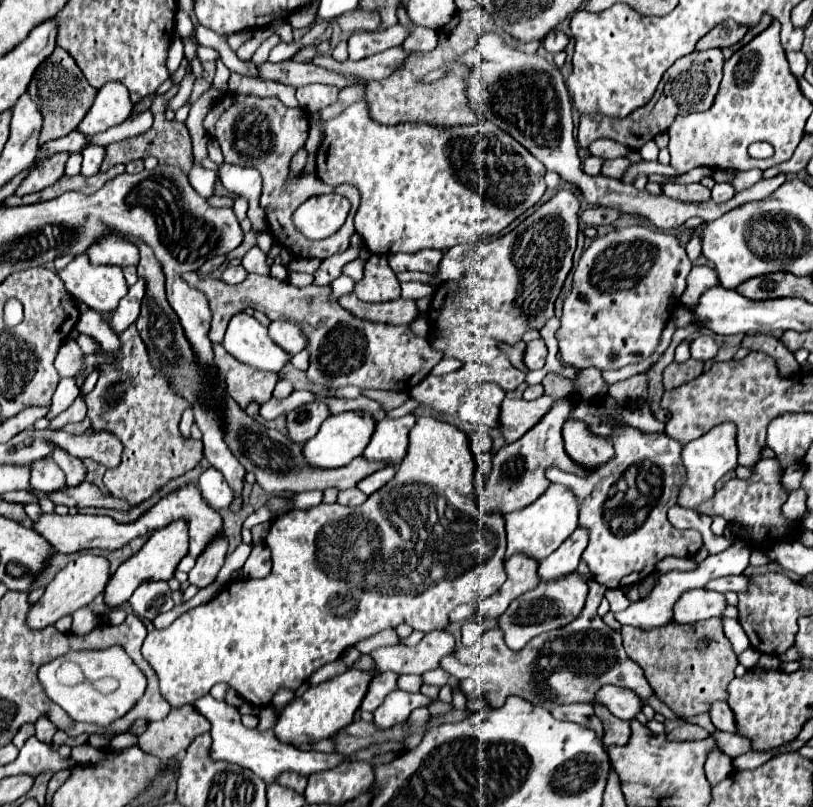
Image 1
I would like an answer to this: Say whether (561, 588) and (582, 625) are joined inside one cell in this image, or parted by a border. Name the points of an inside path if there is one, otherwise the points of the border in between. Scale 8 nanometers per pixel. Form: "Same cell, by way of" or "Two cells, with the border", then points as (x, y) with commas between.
Two cells, with the border (529, 642), (542, 633), (568, 625), (568, 623), (571, 623), (578, 617), (585, 605), (589, 591), (588, 580)

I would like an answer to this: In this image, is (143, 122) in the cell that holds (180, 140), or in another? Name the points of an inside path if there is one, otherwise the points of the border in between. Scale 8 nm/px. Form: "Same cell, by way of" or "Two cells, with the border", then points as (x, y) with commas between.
Two cells, with the border (105, 146), (110, 143), (123, 141), (124, 139), (137, 137), (149, 131), (153, 125), (153, 112), (151, 109)

